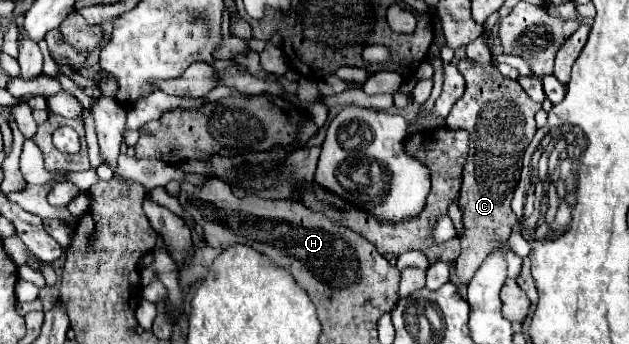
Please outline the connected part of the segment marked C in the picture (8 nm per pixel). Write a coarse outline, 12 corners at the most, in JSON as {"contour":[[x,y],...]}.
{"contour":[[462,59],[446,125],[470,131],[456,259],[468,283],[518,223],[510,201],[542,105]]}

